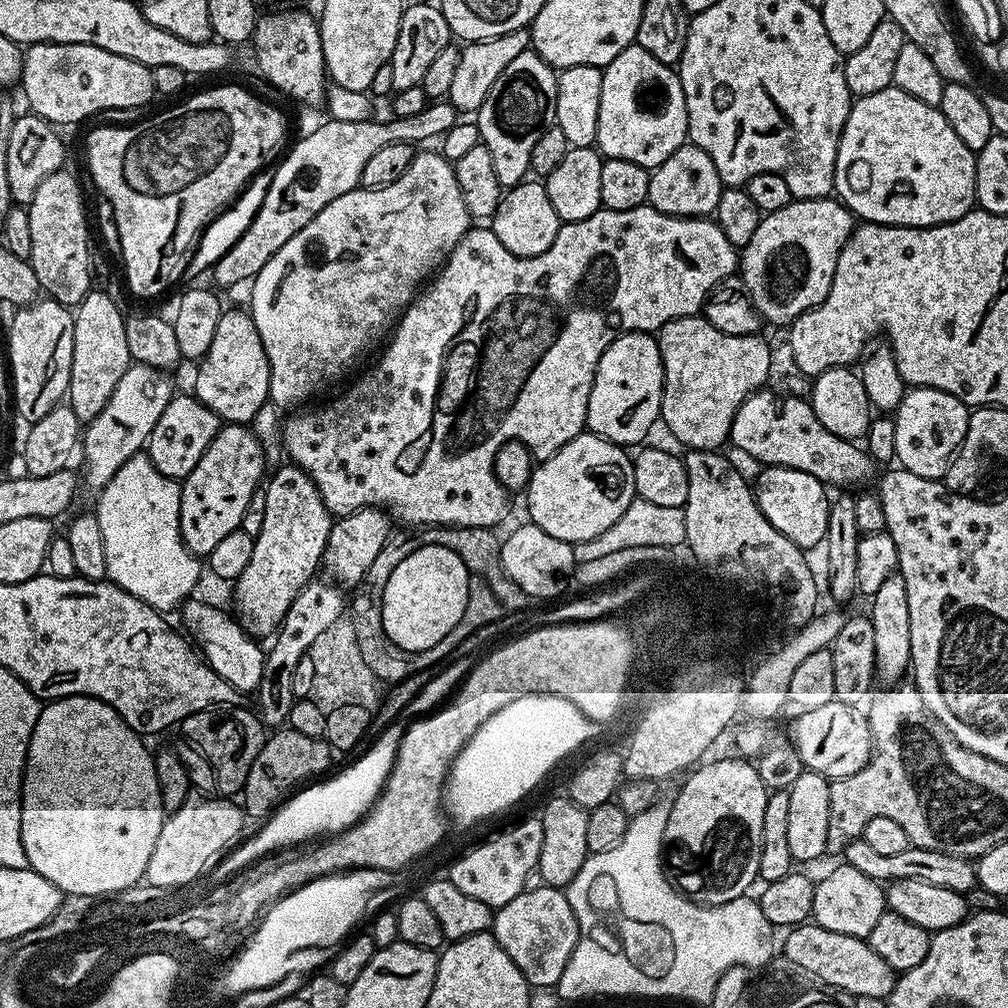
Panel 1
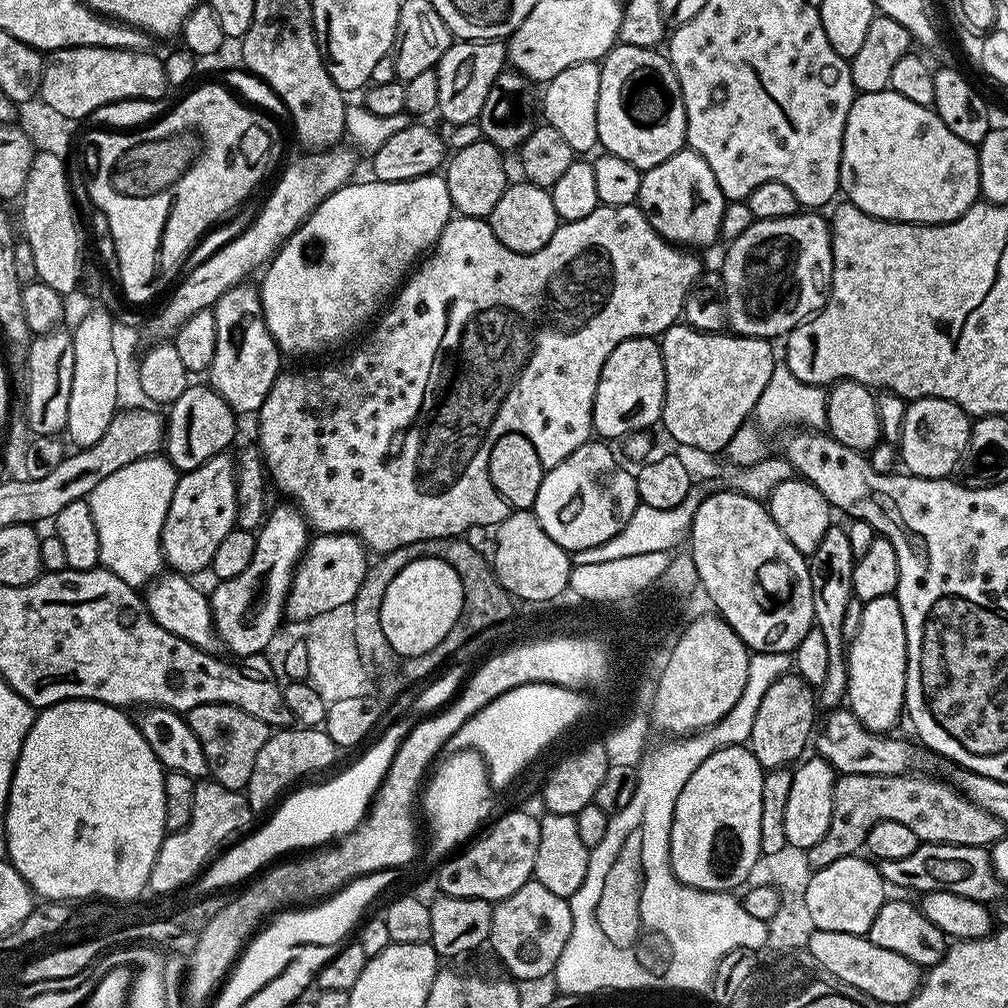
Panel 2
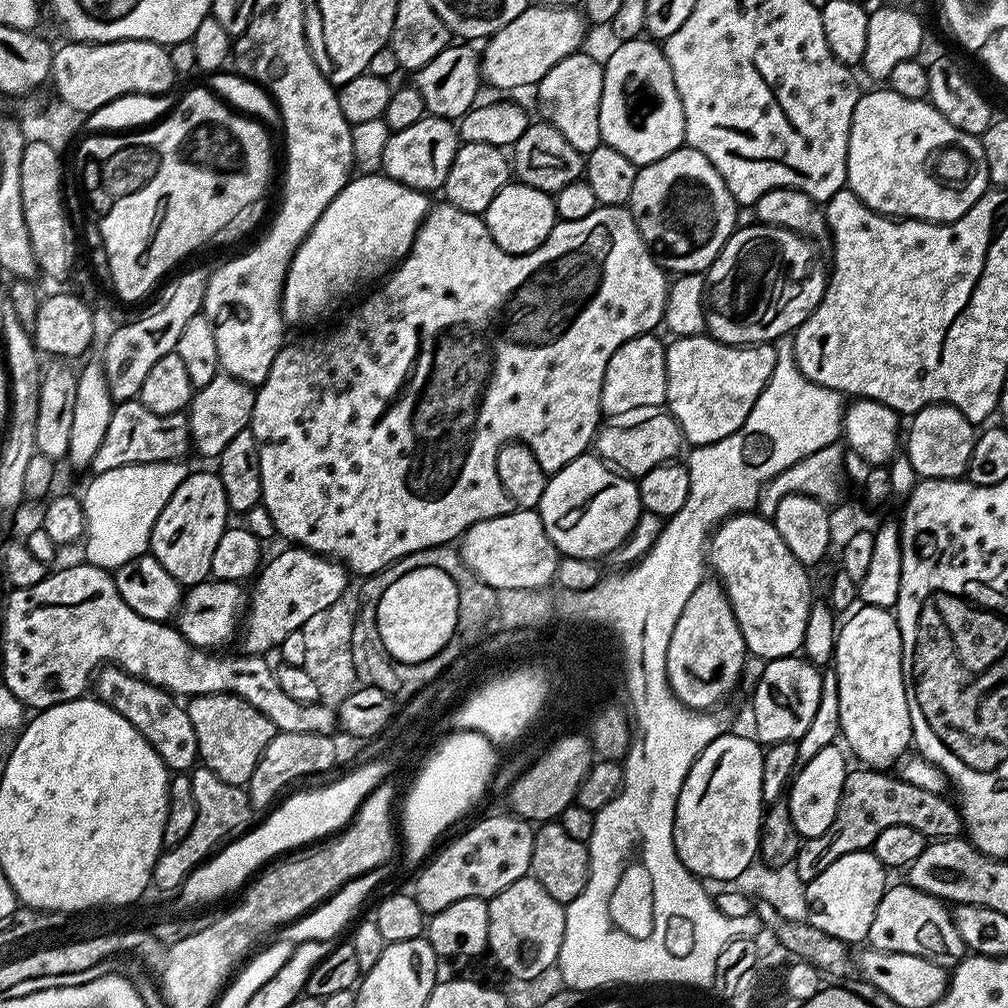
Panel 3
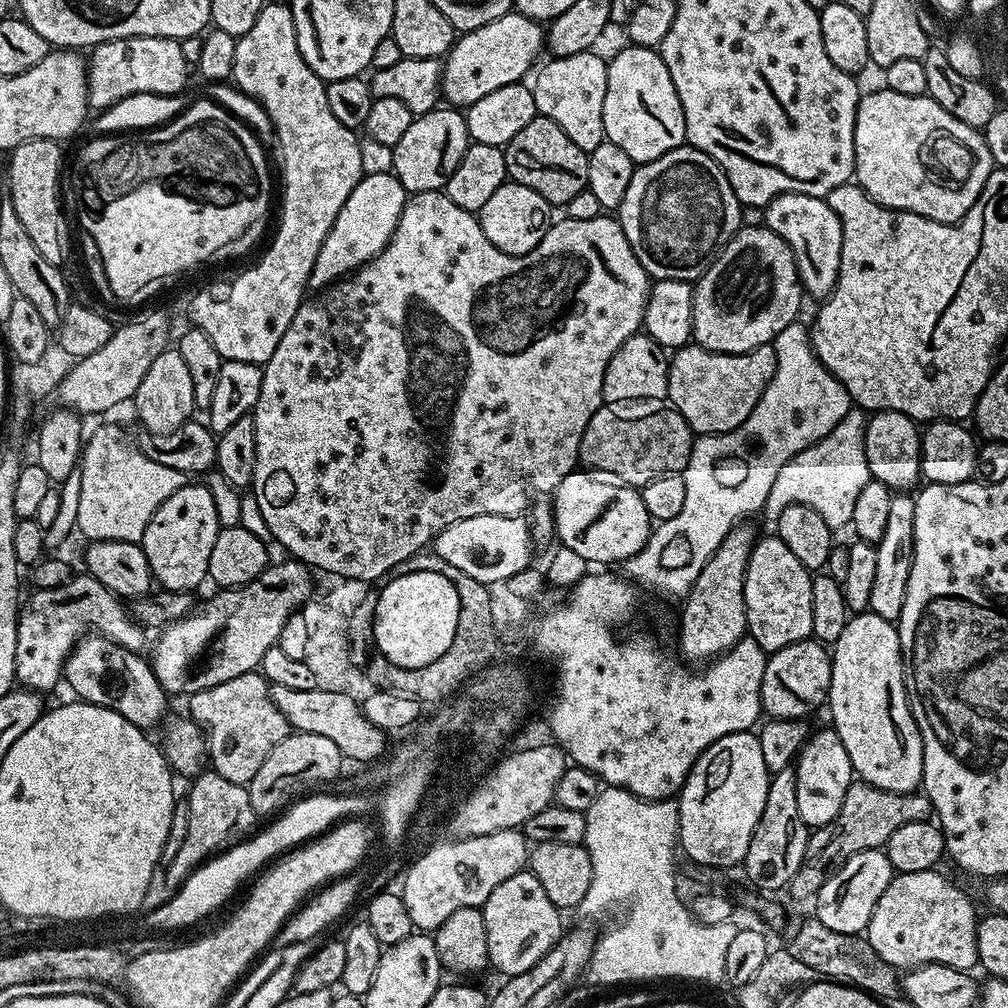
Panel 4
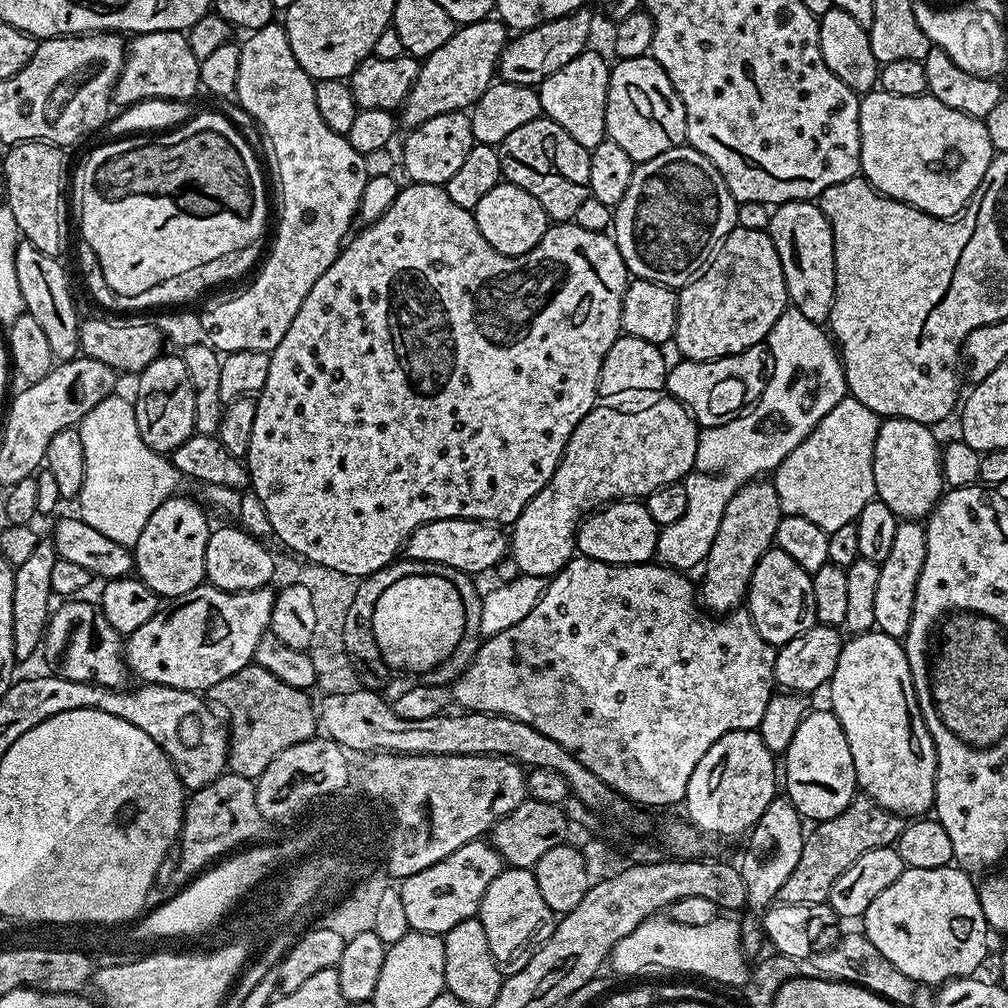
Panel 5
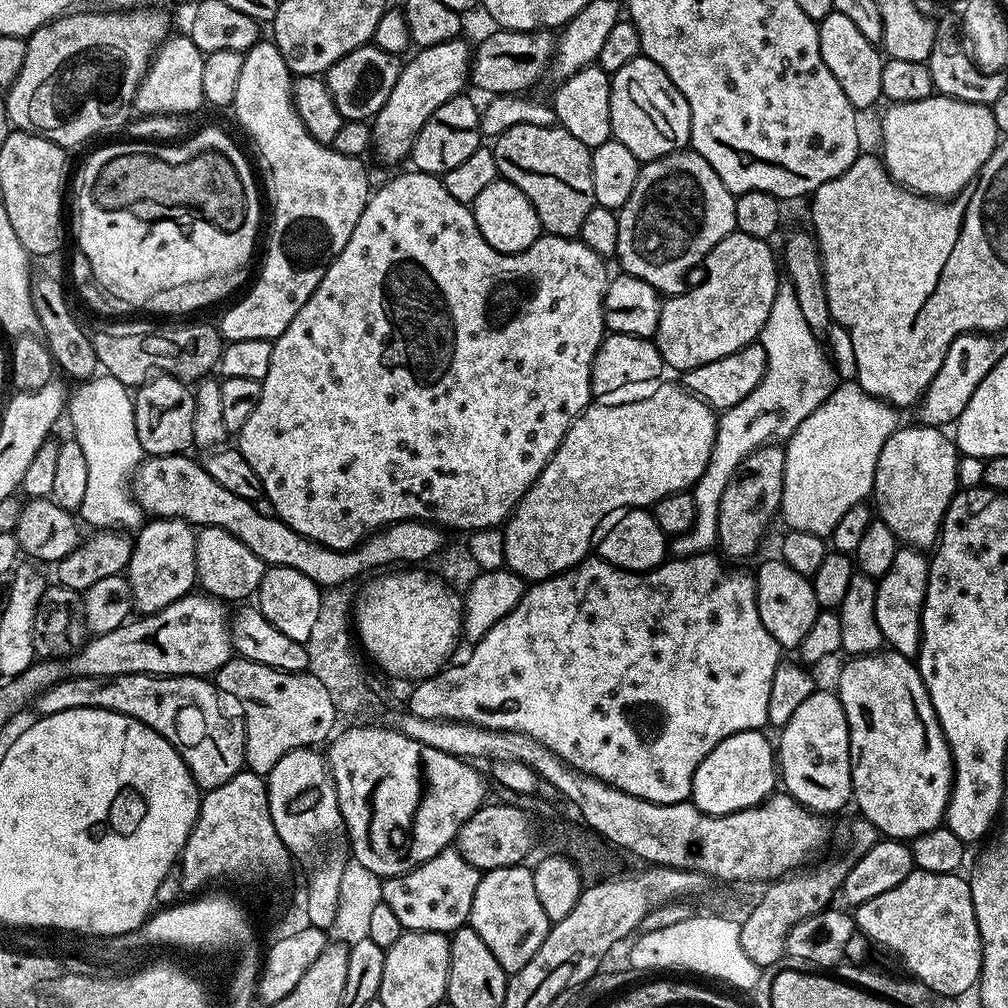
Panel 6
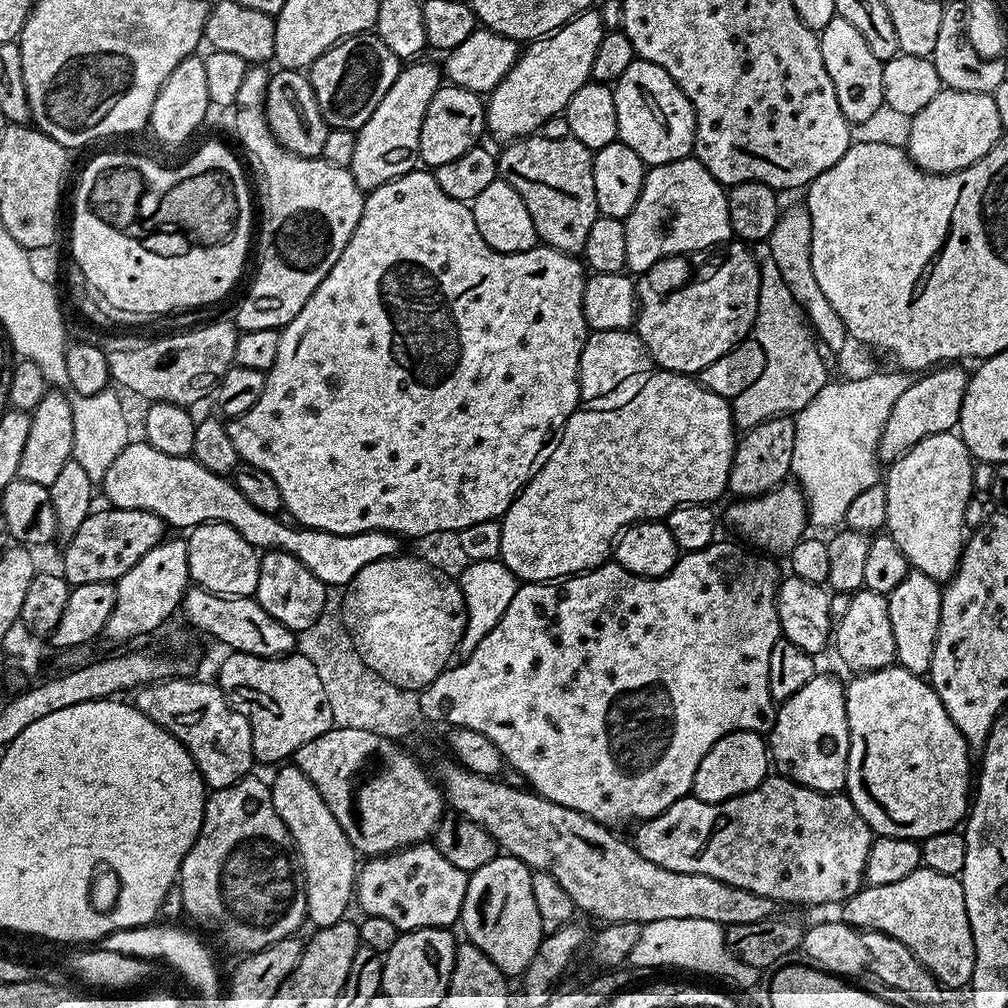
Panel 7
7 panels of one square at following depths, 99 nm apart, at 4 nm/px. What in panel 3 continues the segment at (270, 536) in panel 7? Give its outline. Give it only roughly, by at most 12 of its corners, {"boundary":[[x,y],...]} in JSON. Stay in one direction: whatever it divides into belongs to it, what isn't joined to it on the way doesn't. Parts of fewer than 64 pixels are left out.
{"boundary":[[539,511],[470,526],[465,565],[497,590],[544,590],[561,557]]}

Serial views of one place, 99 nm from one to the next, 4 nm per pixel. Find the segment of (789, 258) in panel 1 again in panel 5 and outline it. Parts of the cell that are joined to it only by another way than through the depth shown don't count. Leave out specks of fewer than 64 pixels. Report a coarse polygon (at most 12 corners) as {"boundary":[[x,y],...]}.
{"boundary":[[737,226],[679,289],[674,345],[764,344],[789,304],[767,231]]}

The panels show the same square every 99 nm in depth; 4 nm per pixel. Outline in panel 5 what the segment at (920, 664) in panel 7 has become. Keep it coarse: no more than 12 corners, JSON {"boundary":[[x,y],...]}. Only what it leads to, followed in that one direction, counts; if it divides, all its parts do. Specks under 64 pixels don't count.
{"boundary":[[900,520],[879,563],[874,622],[903,641],[926,562],[919,520]]}

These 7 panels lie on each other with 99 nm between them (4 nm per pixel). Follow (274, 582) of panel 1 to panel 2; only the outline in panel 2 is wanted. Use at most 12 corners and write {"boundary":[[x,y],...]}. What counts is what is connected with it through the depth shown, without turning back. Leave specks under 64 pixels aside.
{"boundary":[[288,502],[256,532],[254,558],[210,592],[233,657],[276,636],[308,521]]}

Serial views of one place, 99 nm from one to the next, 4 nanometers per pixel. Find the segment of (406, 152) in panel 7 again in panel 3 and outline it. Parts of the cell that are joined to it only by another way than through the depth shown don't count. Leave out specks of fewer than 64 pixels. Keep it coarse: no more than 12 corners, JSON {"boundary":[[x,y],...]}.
{"boundary":[[529,6],[487,37],[483,83],[539,84],[583,45],[571,6]]}

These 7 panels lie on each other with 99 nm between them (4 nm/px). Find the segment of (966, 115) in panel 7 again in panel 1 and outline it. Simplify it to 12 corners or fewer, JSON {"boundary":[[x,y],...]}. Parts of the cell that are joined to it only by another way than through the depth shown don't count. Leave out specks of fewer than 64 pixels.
{"boundary":[[859,97],[834,192],[869,224],[973,211],[976,153],[937,105]]}

